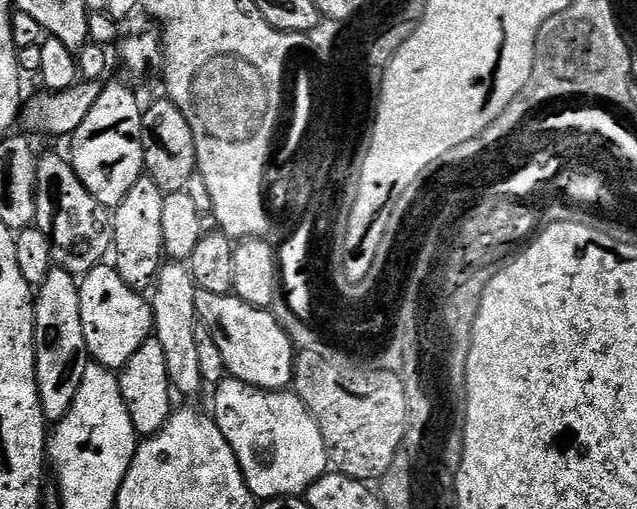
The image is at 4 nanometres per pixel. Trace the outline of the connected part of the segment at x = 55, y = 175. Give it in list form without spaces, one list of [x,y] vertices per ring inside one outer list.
[[[42,155],[38,159],[35,210],[36,227],[49,237],[49,242],[53,245],[53,263],[56,267],[80,278],[110,255],[113,247],[110,209],[91,198],[87,186],[79,182],[72,163],[66,157],[64,160],[61,156]]]

